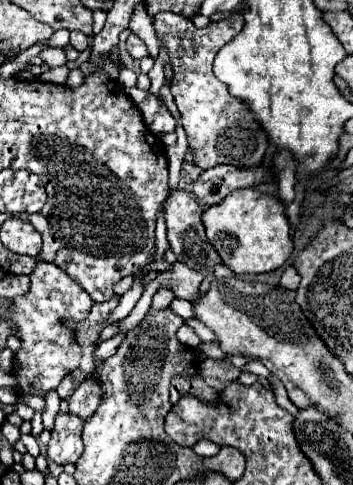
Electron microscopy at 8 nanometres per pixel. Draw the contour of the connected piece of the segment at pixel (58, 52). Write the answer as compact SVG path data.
M48 47L48 49L40 51L40 59L42 59L50 69L60 67L60 65L66 65L66 61L68 61L64 49L56 49L56 47Z

